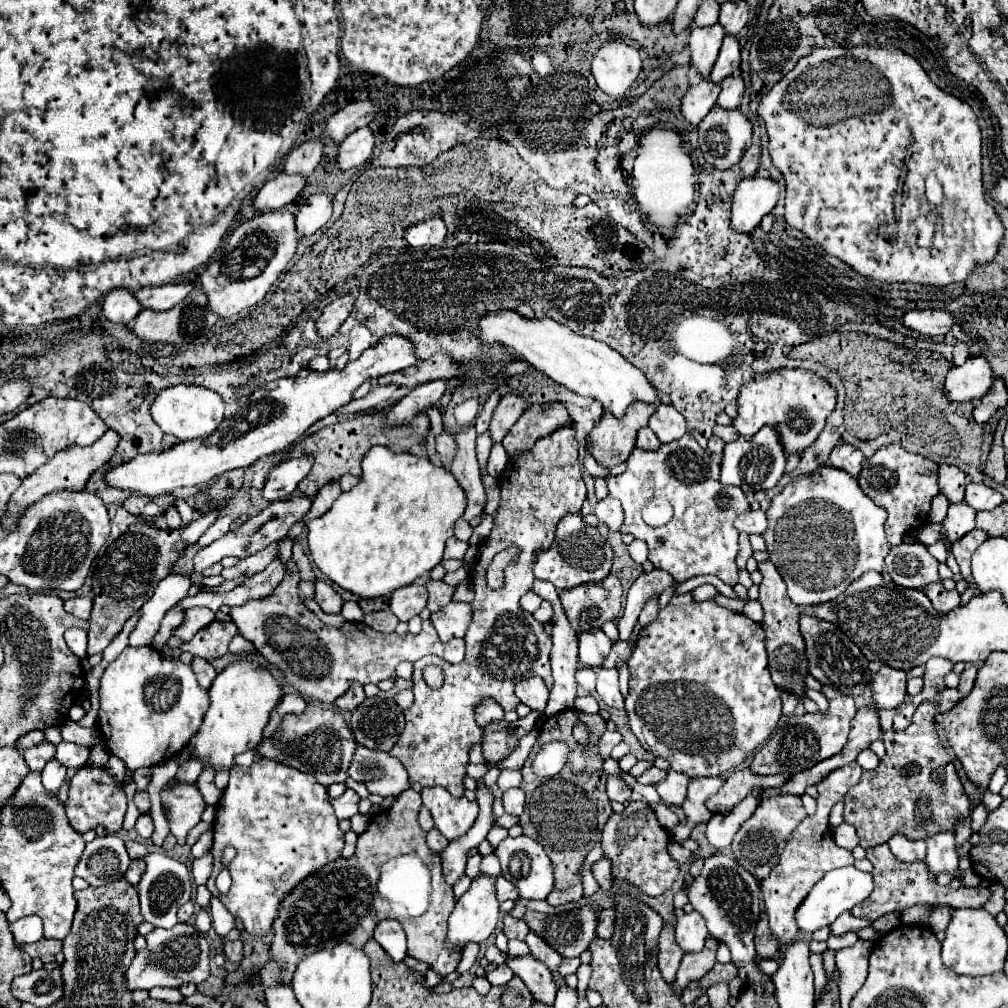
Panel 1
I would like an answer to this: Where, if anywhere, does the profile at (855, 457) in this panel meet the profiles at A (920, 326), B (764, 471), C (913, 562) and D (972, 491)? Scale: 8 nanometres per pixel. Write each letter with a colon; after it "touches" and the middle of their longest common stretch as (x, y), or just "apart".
A: apart
B: apart
C: apart
D: apart

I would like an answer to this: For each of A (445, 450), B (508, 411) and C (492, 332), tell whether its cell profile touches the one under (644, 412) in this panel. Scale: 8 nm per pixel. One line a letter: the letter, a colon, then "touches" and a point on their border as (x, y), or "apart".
A: apart
B: apart
C: touches (628, 408)

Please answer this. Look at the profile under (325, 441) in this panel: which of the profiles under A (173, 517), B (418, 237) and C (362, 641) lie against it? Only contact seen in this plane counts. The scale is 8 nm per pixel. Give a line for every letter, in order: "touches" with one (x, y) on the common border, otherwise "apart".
A: apart
B: apart
C: apart

